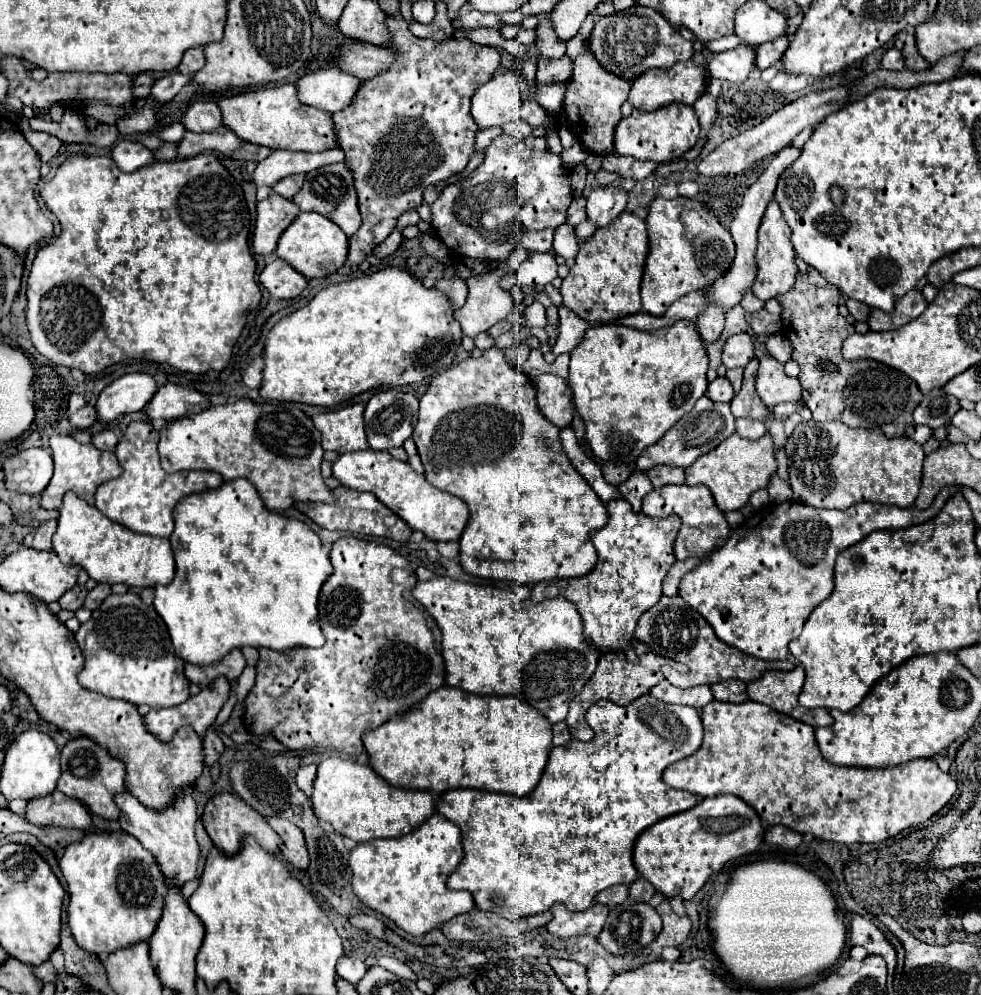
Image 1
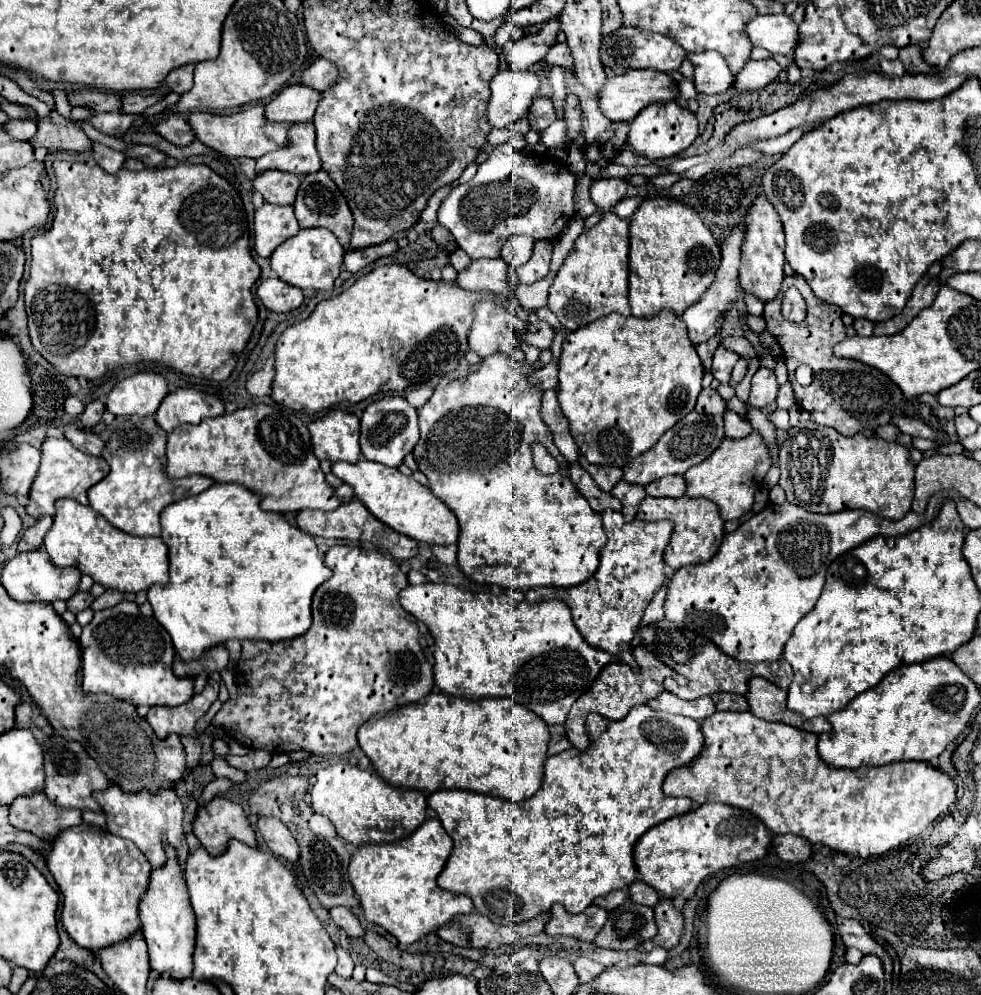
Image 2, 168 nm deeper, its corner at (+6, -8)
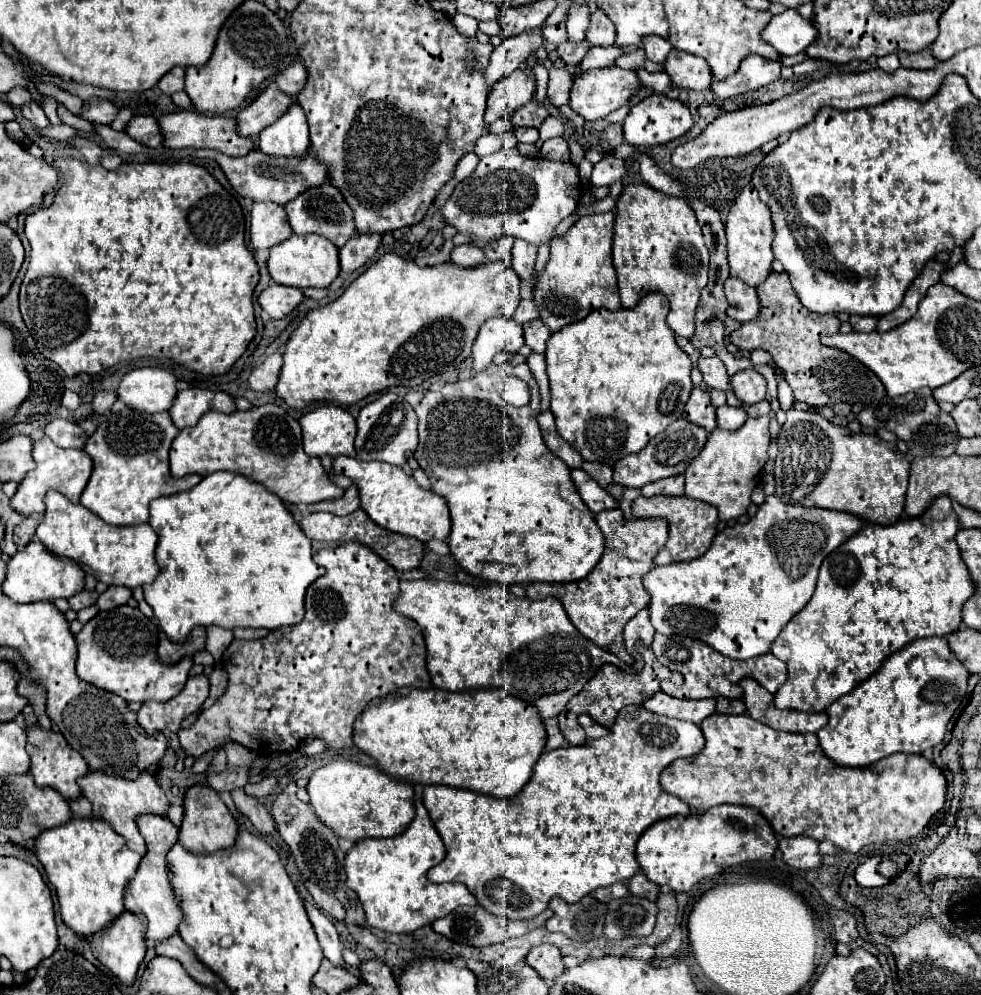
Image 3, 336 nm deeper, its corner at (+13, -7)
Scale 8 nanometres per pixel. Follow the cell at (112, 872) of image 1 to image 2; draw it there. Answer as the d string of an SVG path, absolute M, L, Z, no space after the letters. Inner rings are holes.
M79 824L61 832L61 836L53 840L47 868L55 876L55 882L63 892L63 928L81 948L97 956L101 948L117 944L141 930L139 902L149 886L151 864L133 842L117 838L109 830ZM123 858L127 858L129 862L137 862L141 870L125 872L119 866Z

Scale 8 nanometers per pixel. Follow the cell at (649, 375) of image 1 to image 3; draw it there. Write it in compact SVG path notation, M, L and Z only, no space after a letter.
M660 291L644 295L632 309L596 309L586 319L566 325L552 333L546 343L546 373L550 381L550 411L556 417L556 427L584 461L614 465L628 453L638 453L646 443L662 433L672 421L680 419L692 391L690 357L676 345L674 333L666 323L668 299Z

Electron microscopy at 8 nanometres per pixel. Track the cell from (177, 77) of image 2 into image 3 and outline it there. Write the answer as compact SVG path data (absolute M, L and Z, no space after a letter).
M174 67L172 71L168 71L168 75L164 75L164 77L160 79L158 87L160 87L164 93L168 93L168 95L182 91L182 89L184 89L184 71L186 71L184 67Z

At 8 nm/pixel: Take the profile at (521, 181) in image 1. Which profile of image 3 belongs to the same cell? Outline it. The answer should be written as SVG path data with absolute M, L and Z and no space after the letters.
M500 149L482 157L476 171L456 185L452 197L442 207L442 215L460 233L472 233L472 243L478 247L504 235L504 223L506 235L522 237L540 247L554 237L558 223L576 211L580 195L582 181L574 163L524 157L518 149Z

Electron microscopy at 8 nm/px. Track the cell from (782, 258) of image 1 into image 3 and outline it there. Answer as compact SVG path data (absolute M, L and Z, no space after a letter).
M746 185L730 205L726 217L726 239L728 239L730 275L742 279L750 287L758 287L772 273L770 265L774 261L774 253L772 253L774 227L772 227L768 205L760 201L758 191L752 185Z

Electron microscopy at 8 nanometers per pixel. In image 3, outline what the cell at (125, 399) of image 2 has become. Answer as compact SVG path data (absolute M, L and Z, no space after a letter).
M140 367L124 375L118 387L118 399L144 413L168 411L176 399L174 373L160 367Z

